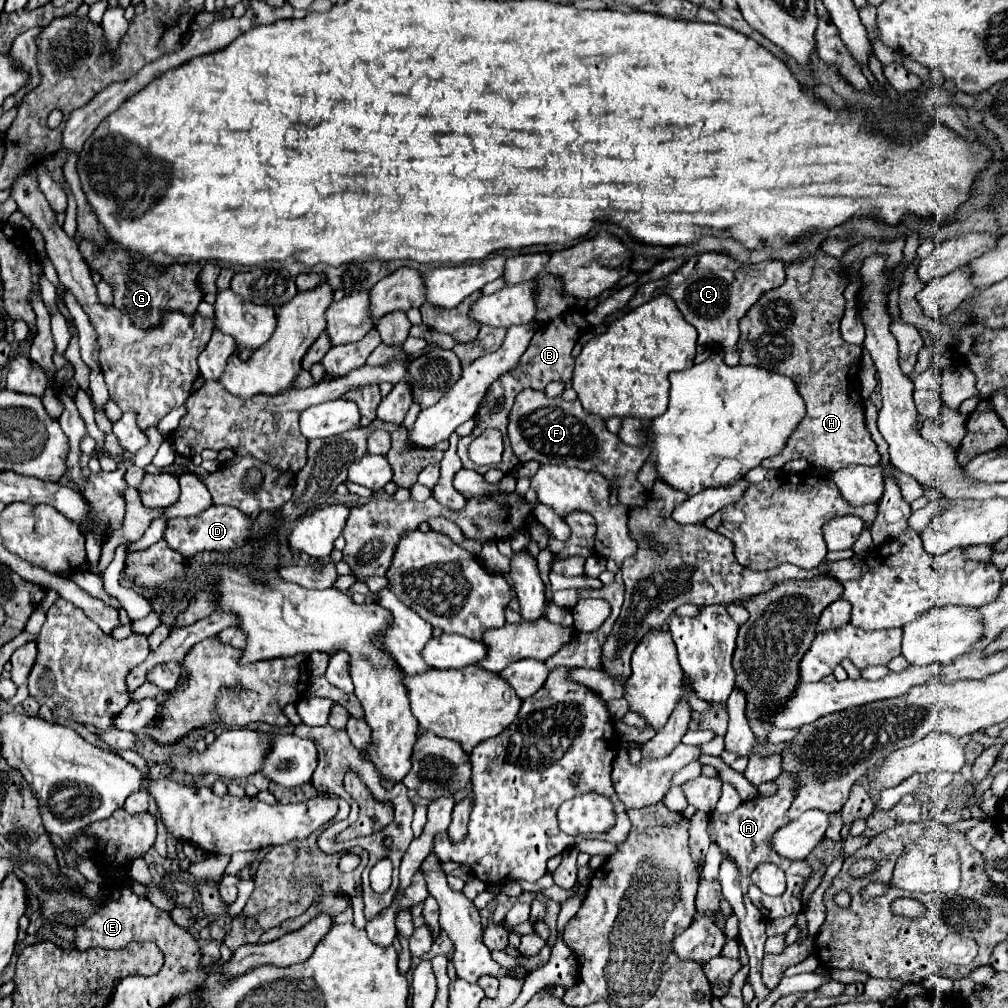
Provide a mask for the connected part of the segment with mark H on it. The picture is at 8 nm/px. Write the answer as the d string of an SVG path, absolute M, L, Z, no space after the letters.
M817 248L811 258L795 260L785 268L785 282L779 288L767 290L761 298L751 306L751 310L741 320L741 338L739 338L739 356L741 364L759 364L763 368L771 368L775 372L783 372L785 376L795 376L799 382L799 392L807 404L807 416L803 424L799 424L799 432L791 436L787 448L781 454L763 460L763 468L783 468L787 462L805 458L811 466L827 466L831 470L845 468L849 464L865 464L875 466L879 464L881 456L877 452L875 442L871 440L869 430L865 428L865 414L863 414L863 398L861 398L861 384L859 384L859 364L863 346L849 344L841 338L839 322L845 314L845 298L843 290L847 286L845 266L841 258L833 258L823 248Z

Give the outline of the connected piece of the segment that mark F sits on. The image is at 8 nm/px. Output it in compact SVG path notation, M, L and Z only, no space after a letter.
M523 390L515 396L515 404L509 412L507 434L519 462L537 460L539 464L565 464L581 470L597 470L611 484L619 486L621 504L625 506L643 504L643 496L647 492L637 482L637 472L649 458L651 448L627 446L625 442L621 442L617 434L611 434L607 430L603 418L585 412L579 400L565 402L561 398L549 398L543 392Z

